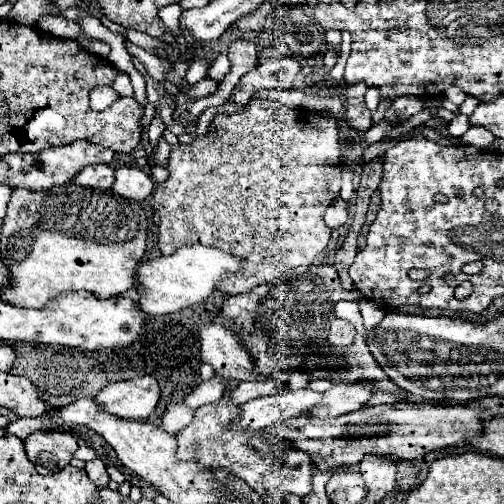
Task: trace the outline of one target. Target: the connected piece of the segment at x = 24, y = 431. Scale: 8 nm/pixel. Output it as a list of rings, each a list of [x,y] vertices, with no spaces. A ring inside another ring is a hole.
[[[19,418],[19,420],[9,422],[9,424],[5,426],[5,432],[7,432],[7,434],[15,434],[15,436],[19,436],[21,440],[27,438],[27,436],[29,436],[31,432],[35,432],[35,430],[47,430],[47,428],[43,428],[41,420],[33,420],[33,418]]]

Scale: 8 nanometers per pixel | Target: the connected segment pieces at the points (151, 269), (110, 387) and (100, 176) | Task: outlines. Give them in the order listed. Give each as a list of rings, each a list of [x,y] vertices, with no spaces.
[[[199,244],[179,248],[171,256],[159,256],[155,260],[143,262],[137,270],[137,282],[139,282],[137,304],[149,316],[171,314],[183,310],[185,306],[199,304],[217,290],[217,282],[225,272],[235,272],[239,268],[239,262],[241,262],[239,258],[221,252],[219,248],[209,248]]]
[[[153,376],[107,384],[93,398],[109,414],[123,420],[147,420],[159,402],[159,384]]]
[[[97,164],[97,166],[87,166],[83,172],[79,172],[75,176],[75,184],[79,186],[91,186],[91,188],[111,188],[113,186],[113,168],[111,166],[103,166],[103,164]]]

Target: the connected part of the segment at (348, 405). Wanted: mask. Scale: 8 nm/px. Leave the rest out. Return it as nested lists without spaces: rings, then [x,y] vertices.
[[[355,382],[355,384],[335,384],[331,390],[323,392],[323,398],[303,414],[317,418],[337,418],[341,414],[359,410],[373,394],[373,382]]]

